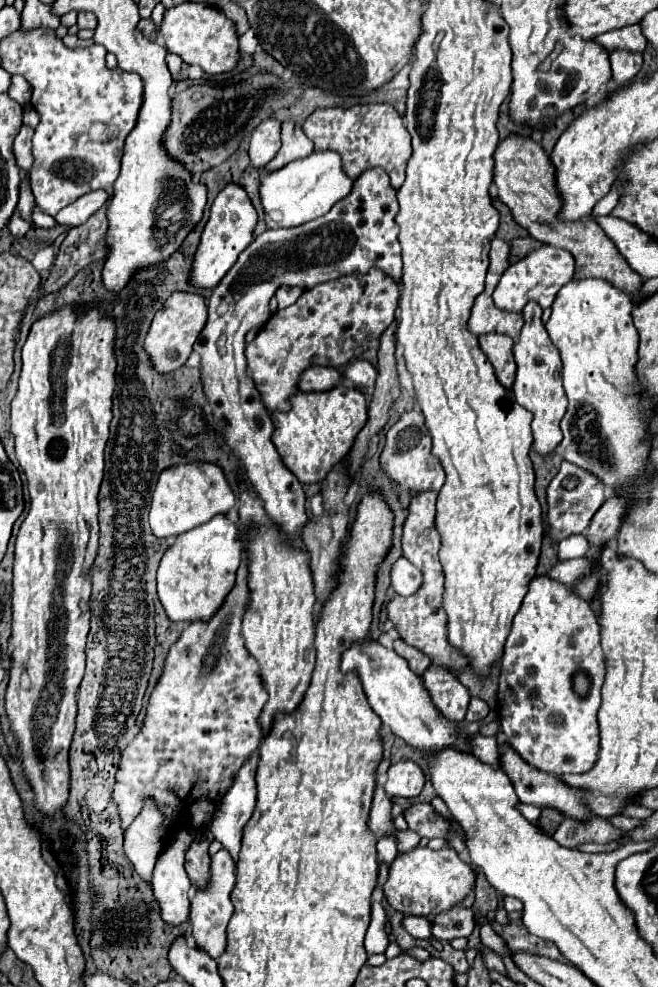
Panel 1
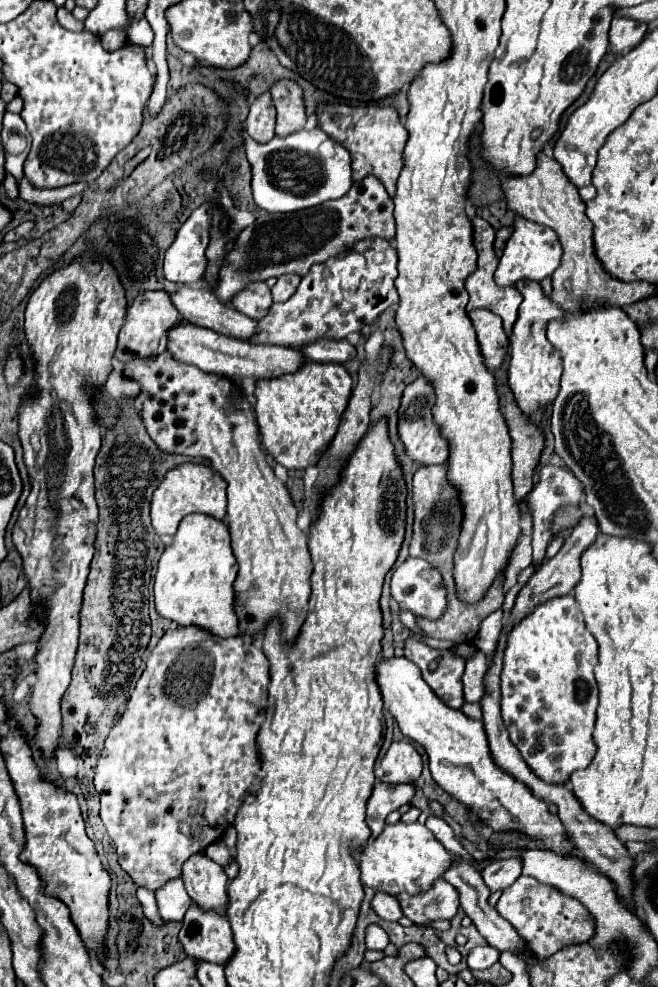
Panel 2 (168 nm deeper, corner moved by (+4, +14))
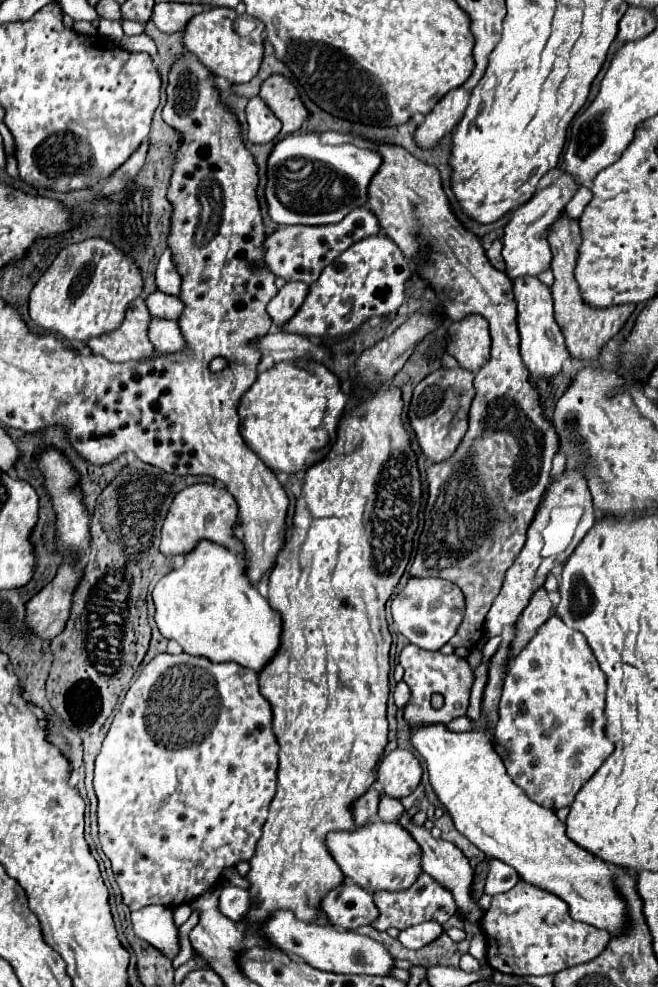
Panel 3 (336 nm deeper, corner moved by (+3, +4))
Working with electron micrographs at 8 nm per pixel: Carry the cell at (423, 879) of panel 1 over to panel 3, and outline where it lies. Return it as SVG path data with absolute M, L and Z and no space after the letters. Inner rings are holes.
M376 820L370 822L370 826L366 824L356 828L354 832L330 832L326 844L342 872L372 894L382 890L408 890L408 886L412 886L424 872L420 870L420 846L416 846L412 834L408 834L408 830L404 830L400 824L386 824Z

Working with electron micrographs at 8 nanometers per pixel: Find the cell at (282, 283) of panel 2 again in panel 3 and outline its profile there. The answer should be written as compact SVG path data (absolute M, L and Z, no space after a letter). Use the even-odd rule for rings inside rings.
M288 282L284 288L280 288L278 294L266 306L274 324L282 326L284 322L288 322L302 306L306 294L308 294L308 286L304 282Z

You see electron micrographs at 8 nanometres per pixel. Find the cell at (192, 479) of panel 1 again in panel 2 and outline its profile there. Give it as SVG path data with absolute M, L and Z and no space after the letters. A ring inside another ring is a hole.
M183 464L167 472L165 480L153 494L151 500L151 520L153 528L159 536L173 536L177 532L179 522L193 512L201 512L207 516L215 516L217 520L225 520L227 512L227 482L209 466L205 464Z

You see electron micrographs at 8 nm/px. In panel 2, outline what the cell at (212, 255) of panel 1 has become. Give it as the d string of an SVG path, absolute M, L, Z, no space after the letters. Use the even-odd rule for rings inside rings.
M203 204L187 222L177 230L173 244L165 252L163 272L171 282L191 284L197 282L207 266L205 248L209 244L209 218L207 212L213 204Z

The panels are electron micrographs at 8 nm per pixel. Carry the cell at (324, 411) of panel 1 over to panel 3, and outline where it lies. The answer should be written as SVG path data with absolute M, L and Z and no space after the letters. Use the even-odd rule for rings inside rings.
M306 360L280 362L270 370L262 372L252 384L252 388L240 400L238 414L240 414L242 438L246 440L250 450L254 450L276 474L306 472L308 466L320 462L320 458L324 458L324 454L330 450L332 442L336 442L336 430L340 424L340 416L346 412L346 404L348 396L342 392L338 376L332 374L324 364Z

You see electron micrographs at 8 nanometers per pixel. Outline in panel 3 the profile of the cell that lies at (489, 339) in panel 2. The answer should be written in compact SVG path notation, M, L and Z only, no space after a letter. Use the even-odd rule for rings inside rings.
M480 314L466 316L460 322L452 322L448 326L450 344L448 352L460 362L462 368L478 374L480 368L490 358L490 326Z

